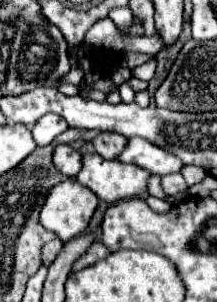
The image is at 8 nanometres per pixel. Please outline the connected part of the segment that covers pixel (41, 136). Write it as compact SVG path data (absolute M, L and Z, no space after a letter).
M46 114L42 116L34 128L32 128L32 134L34 134L34 140L38 146L46 146L50 144L58 134L62 134L66 130L66 120L62 120L62 116L58 114Z

